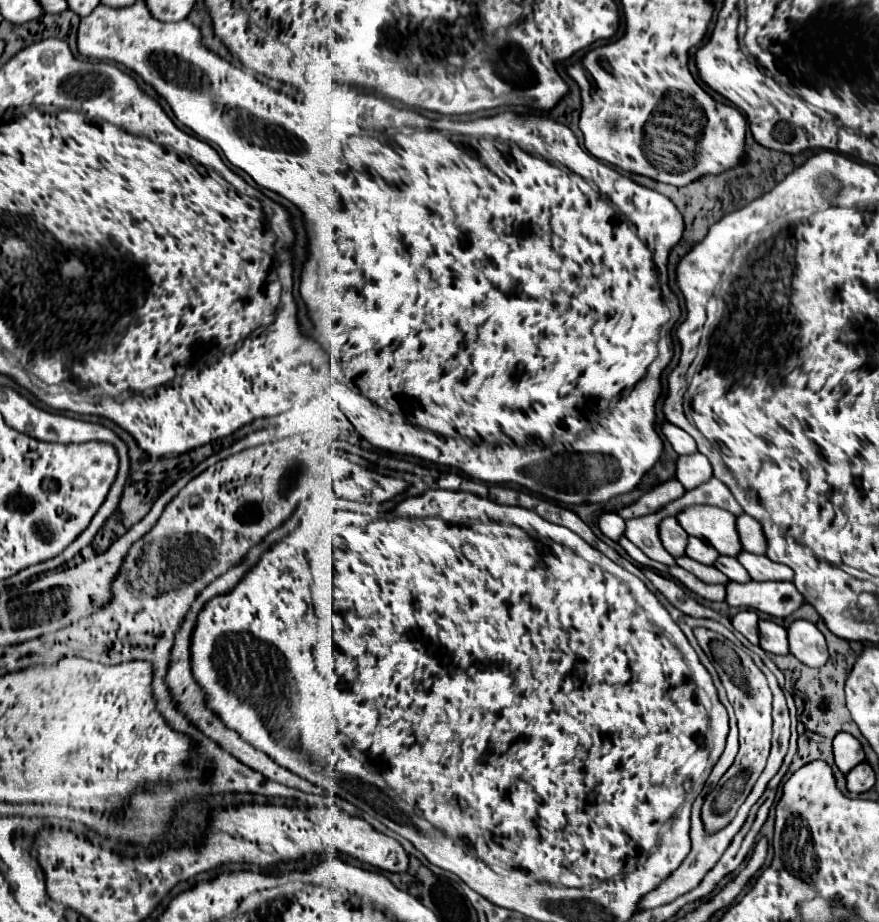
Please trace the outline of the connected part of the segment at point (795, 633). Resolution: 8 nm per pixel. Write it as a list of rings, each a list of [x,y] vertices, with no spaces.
[[[796,620],[788,626],[790,654],[810,668],[822,668],[830,660],[824,634],[806,620]]]

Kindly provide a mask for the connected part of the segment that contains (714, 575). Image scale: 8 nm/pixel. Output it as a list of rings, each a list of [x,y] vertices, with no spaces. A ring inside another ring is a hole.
[[[680,556],[680,558],[676,558],[676,562],[678,562],[680,568],[686,568],[688,572],[692,572],[696,578],[700,578],[706,584],[728,584],[730,582],[730,578],[722,576],[722,572],[718,568],[700,564],[700,562],[696,562],[696,560],[688,558],[688,556]]]

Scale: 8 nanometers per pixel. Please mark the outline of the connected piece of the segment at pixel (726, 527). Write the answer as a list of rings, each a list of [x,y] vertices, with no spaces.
[[[692,506],[678,514],[680,526],[700,540],[706,540],[724,556],[738,556],[744,548],[736,528],[736,518],[720,508]]]

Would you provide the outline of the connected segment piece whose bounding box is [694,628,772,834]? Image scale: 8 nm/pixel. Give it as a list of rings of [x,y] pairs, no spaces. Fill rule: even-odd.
[[[696,628],[694,636],[700,648],[706,652],[706,656],[712,662],[716,662],[714,664],[716,672],[720,674],[720,680],[728,692],[730,704],[734,706],[738,718],[738,730],[740,730],[740,752],[734,764],[720,778],[718,786],[714,786],[714,790],[704,798],[702,824],[708,834],[714,834],[722,830],[726,824],[730,824],[730,820],[736,816],[736,810],[746,800],[754,782],[762,774],[762,768],[766,766],[766,758],[770,752],[770,736],[772,736],[772,692],[768,688],[766,676],[760,672],[760,668],[754,664],[754,660],[746,654],[742,646],[732,644],[728,638],[708,628]]]

